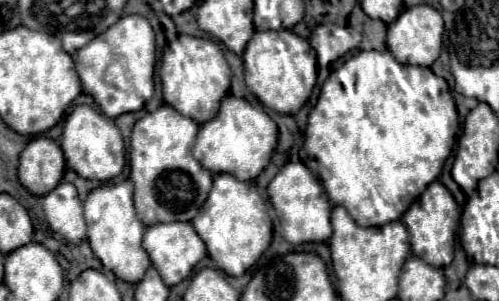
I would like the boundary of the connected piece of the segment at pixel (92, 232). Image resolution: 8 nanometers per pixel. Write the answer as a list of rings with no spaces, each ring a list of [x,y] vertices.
[[[123,181],[117,185],[97,187],[82,203],[83,219],[87,221],[87,231],[89,231],[87,239],[89,239],[93,253],[103,263],[103,267],[113,271],[117,279],[123,279],[127,283],[141,281],[151,261],[141,245],[145,225],[139,221],[135,207],[133,207],[133,183]]]

